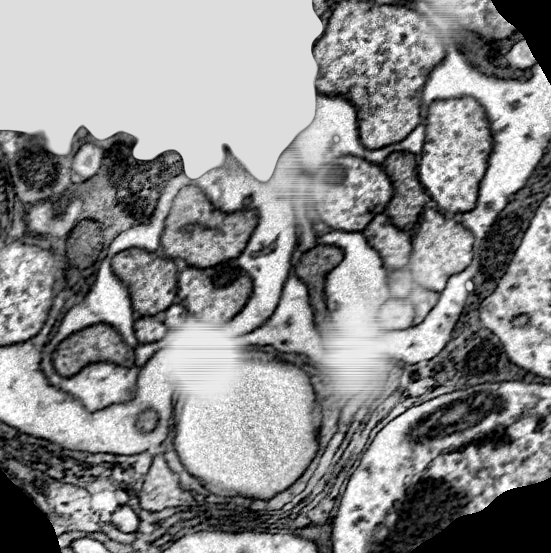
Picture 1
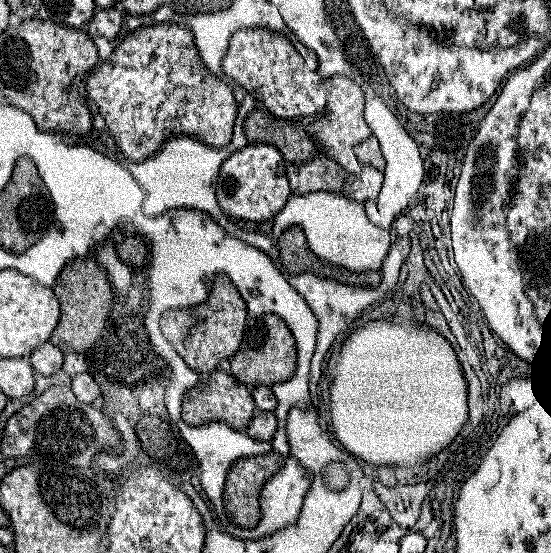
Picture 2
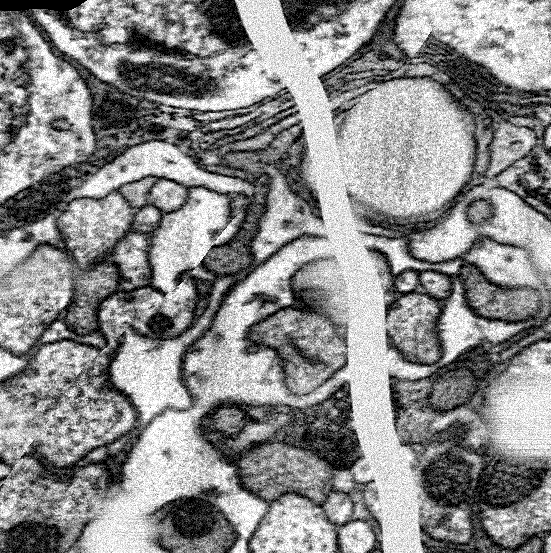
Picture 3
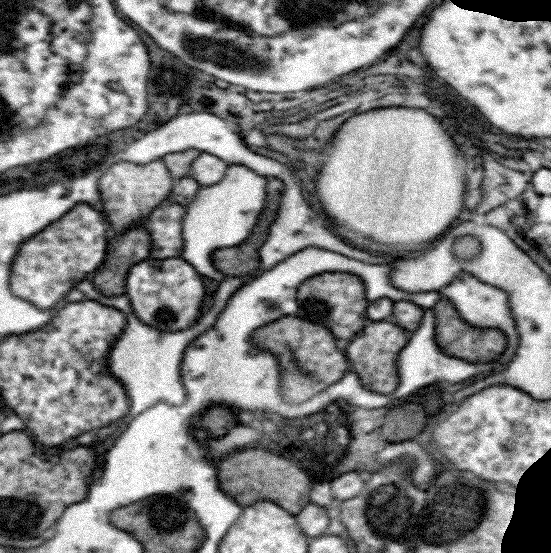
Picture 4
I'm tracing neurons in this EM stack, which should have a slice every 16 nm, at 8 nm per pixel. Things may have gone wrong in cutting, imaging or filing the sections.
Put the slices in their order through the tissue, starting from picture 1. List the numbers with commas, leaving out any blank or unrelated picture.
1, 3, 4, 2

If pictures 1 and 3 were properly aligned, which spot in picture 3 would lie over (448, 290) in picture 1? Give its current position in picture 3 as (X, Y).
(108, 189)

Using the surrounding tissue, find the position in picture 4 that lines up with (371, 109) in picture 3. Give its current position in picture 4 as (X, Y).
(367, 133)

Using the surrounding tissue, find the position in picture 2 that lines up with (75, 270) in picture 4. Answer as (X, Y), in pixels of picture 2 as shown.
(264, 91)

